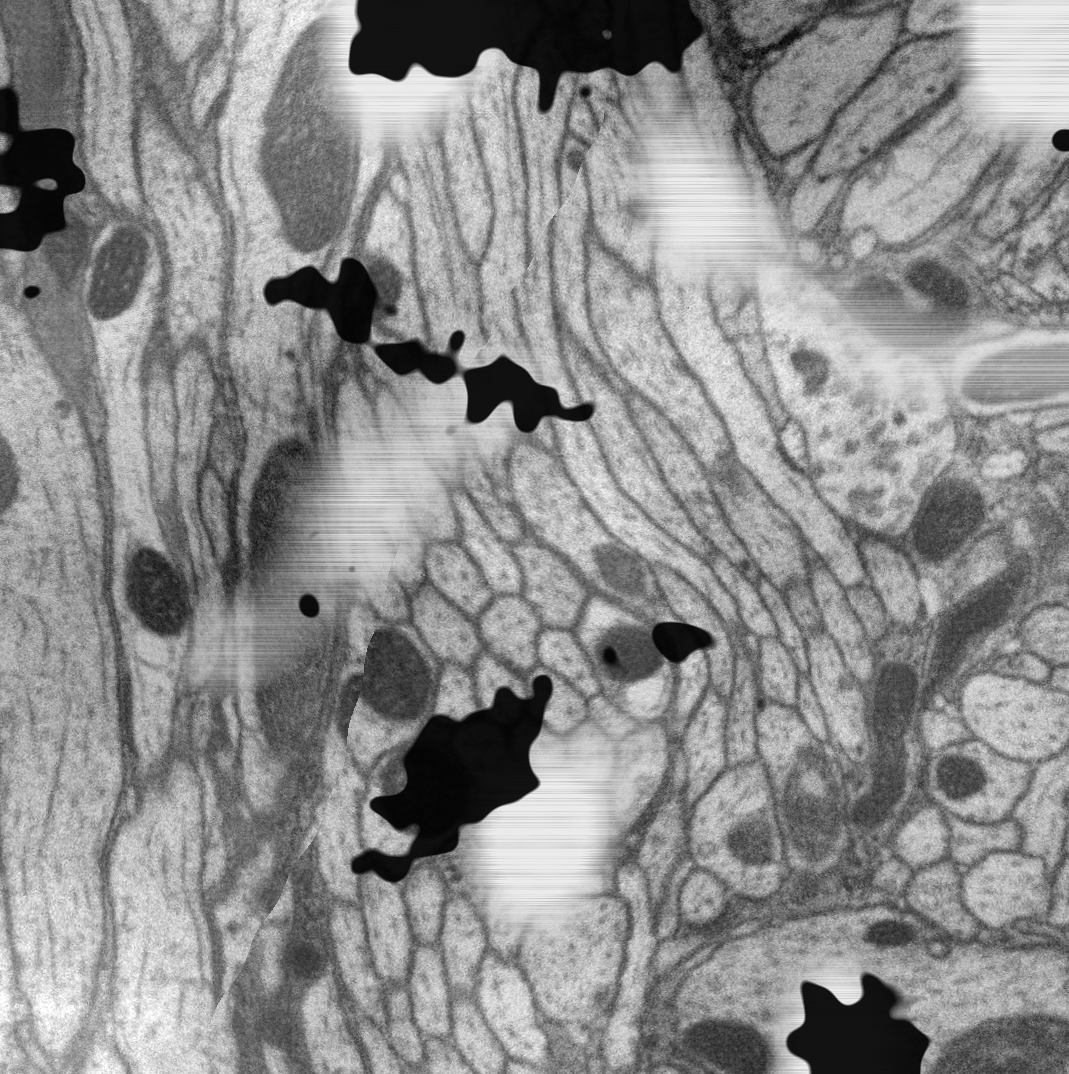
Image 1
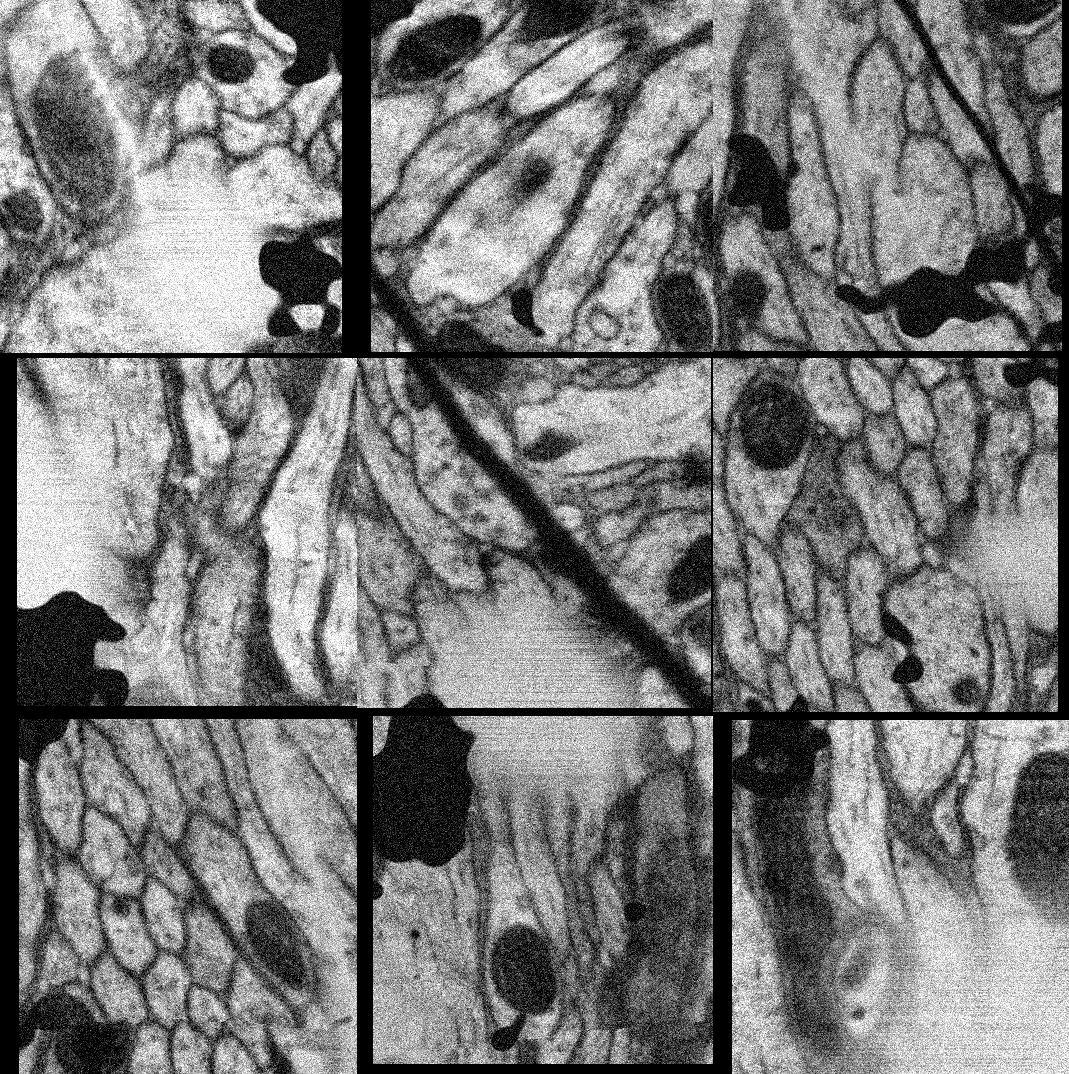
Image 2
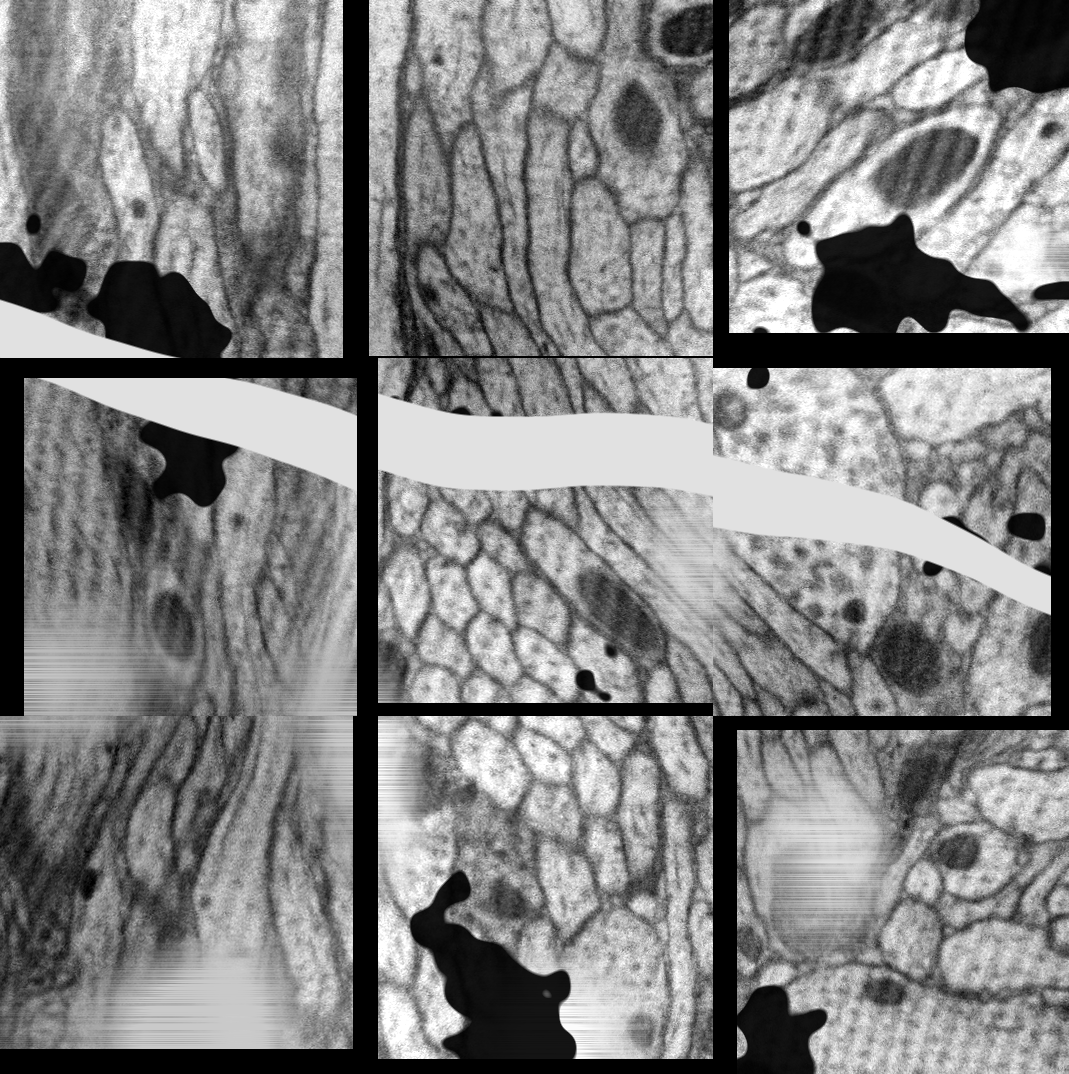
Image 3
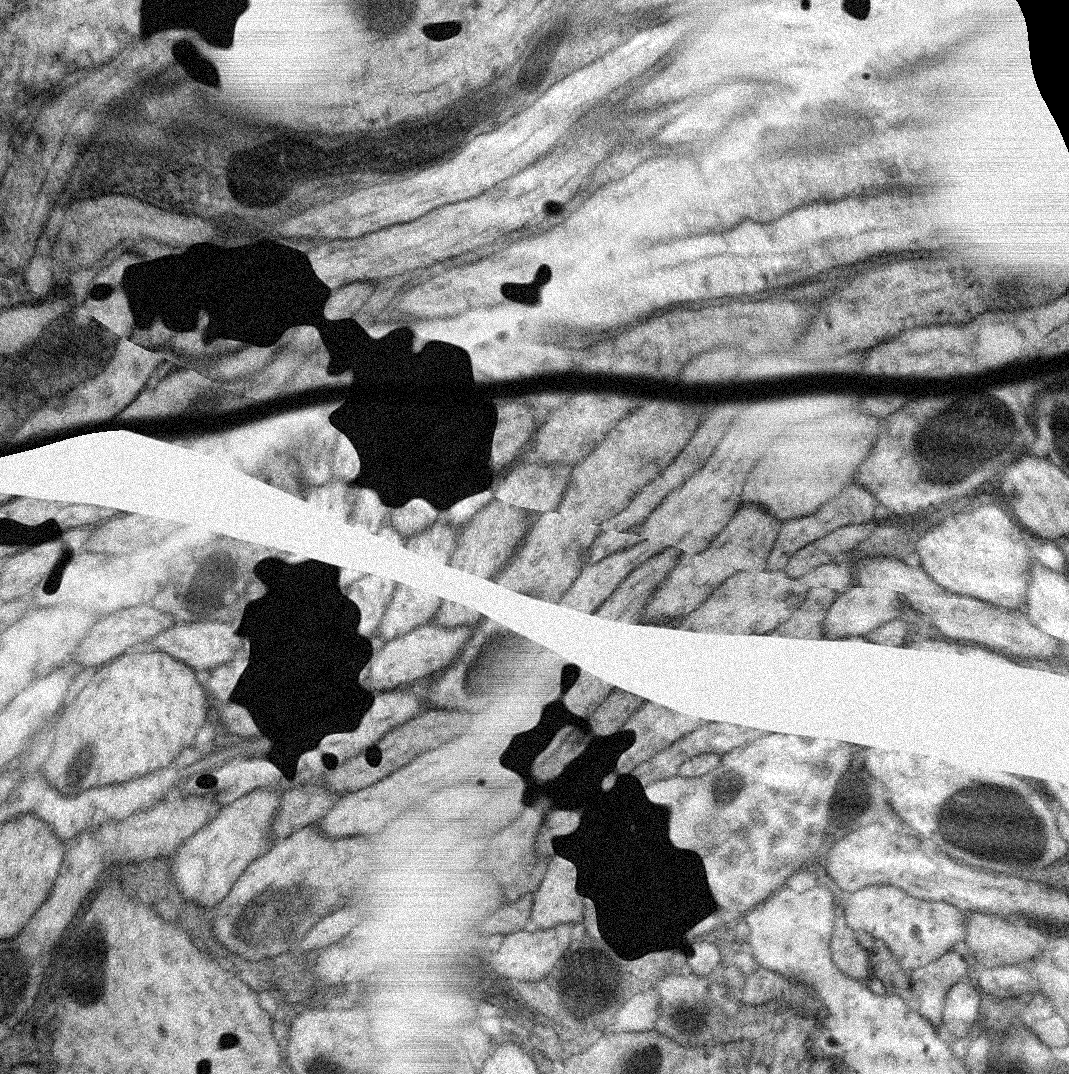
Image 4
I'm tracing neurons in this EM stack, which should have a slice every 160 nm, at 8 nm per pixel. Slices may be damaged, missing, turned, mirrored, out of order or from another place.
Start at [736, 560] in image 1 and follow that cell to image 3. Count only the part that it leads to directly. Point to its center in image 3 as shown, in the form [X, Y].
[665, 517]

